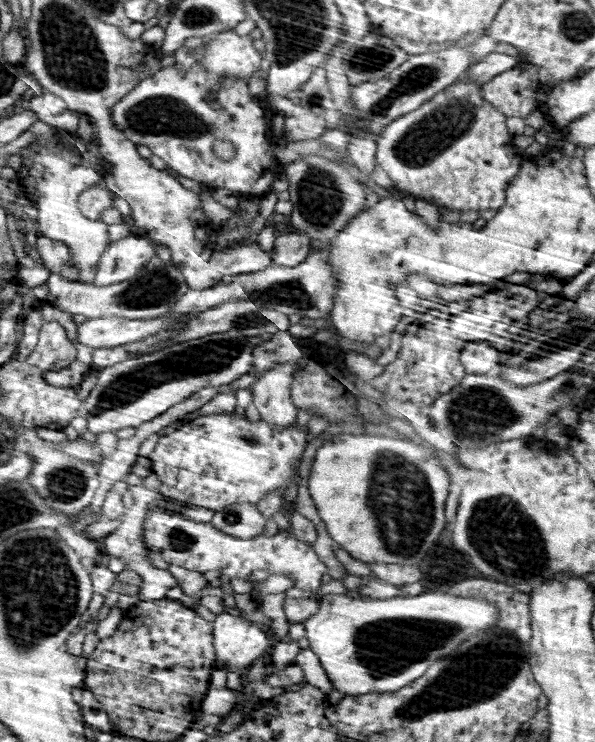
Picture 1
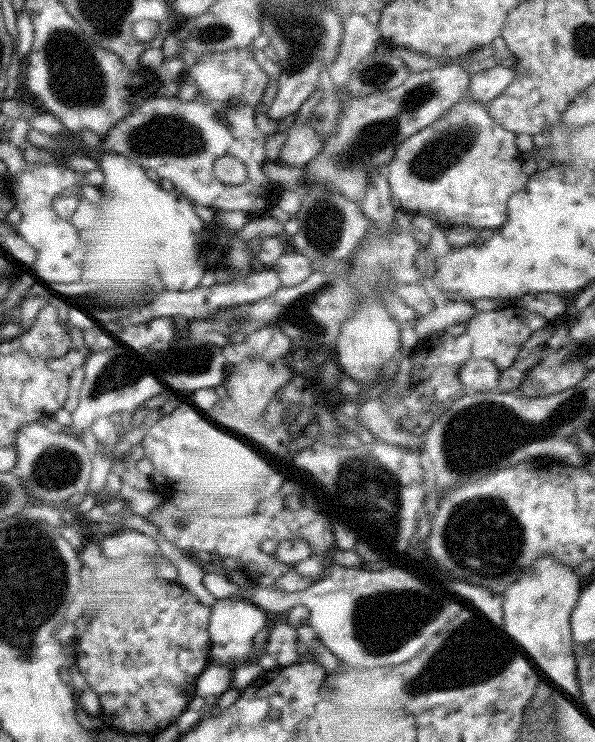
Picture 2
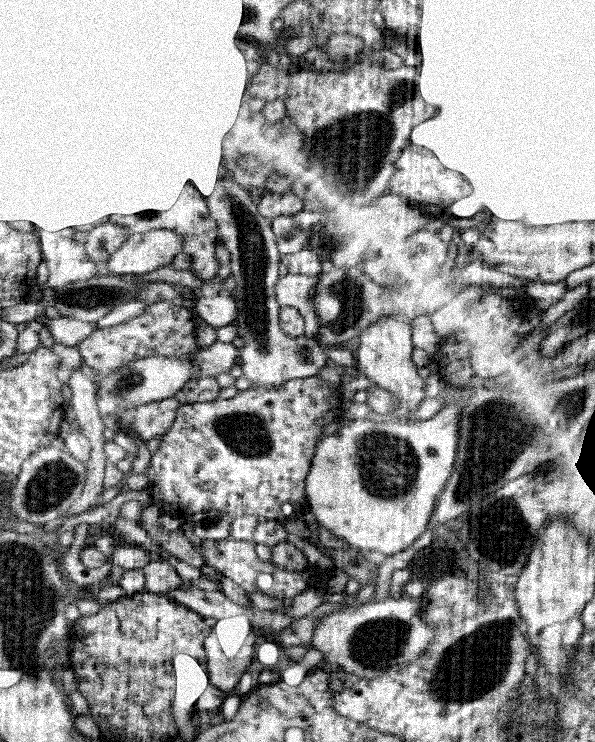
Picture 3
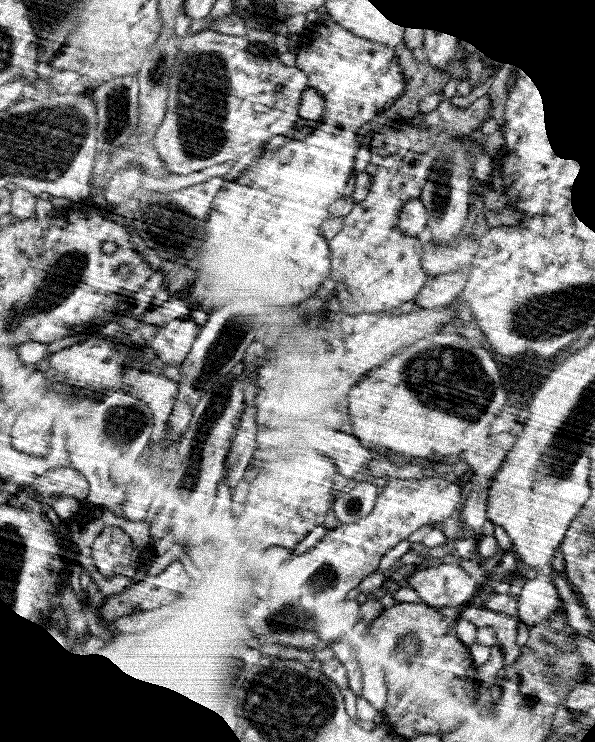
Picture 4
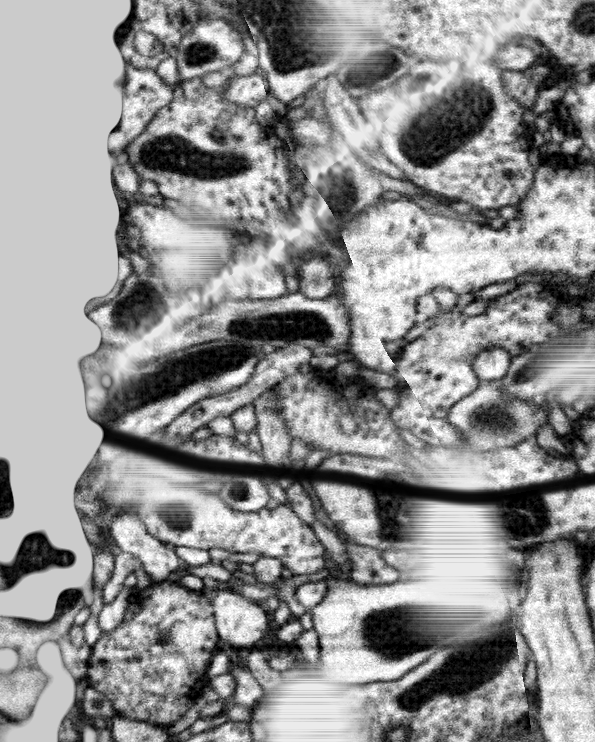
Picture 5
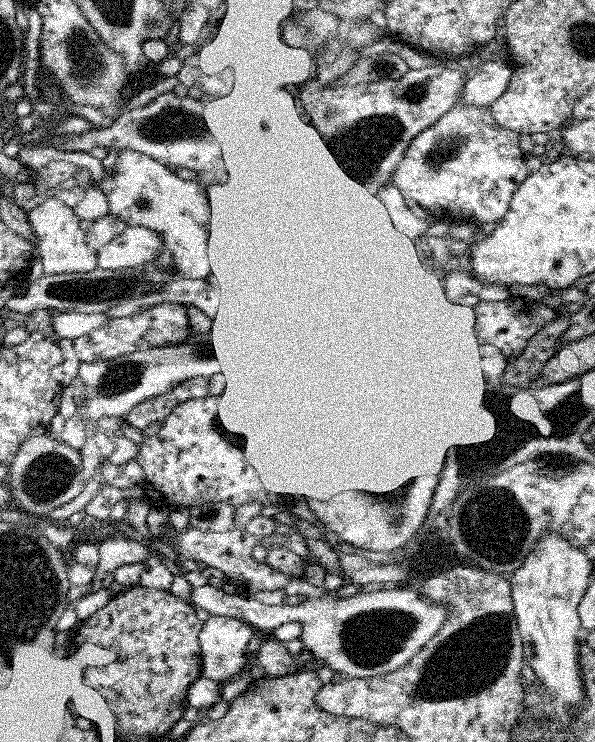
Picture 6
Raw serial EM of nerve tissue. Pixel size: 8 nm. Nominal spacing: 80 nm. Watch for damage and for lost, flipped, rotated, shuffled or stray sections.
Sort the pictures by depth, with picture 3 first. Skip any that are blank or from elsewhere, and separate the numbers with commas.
3, 6, 2, 1, 5, 4

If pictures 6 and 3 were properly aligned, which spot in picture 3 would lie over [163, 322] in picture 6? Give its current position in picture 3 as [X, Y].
[168, 327]

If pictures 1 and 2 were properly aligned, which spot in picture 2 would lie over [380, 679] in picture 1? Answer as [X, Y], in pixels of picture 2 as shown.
[378, 656]

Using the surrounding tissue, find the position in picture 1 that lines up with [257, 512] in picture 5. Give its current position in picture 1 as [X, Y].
[254, 535]

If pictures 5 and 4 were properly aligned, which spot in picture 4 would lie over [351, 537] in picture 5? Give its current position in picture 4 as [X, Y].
[453, 447]

